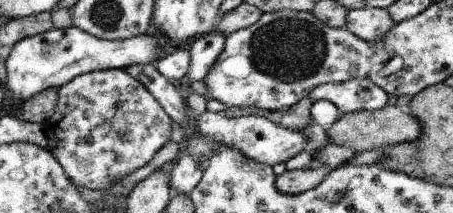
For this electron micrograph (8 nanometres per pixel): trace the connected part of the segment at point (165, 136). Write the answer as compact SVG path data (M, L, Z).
M106 69L82 73L58 90L54 114L49 117L47 149L60 163L68 178L77 187L104 190L119 182L134 170L146 166L154 154L170 142L172 118L160 103L125 69Z

